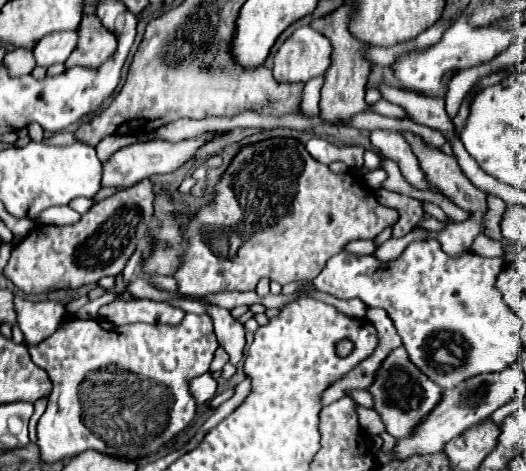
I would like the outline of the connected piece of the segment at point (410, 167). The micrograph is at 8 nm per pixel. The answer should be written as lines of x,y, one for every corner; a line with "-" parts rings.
373,130
371,132
371,146
381,152
383,156
395,160
403,172
403,176
419,190
429,190
429,182
419,168
417,158
413,156
413,150
409,142
403,138
401,132
395,130

